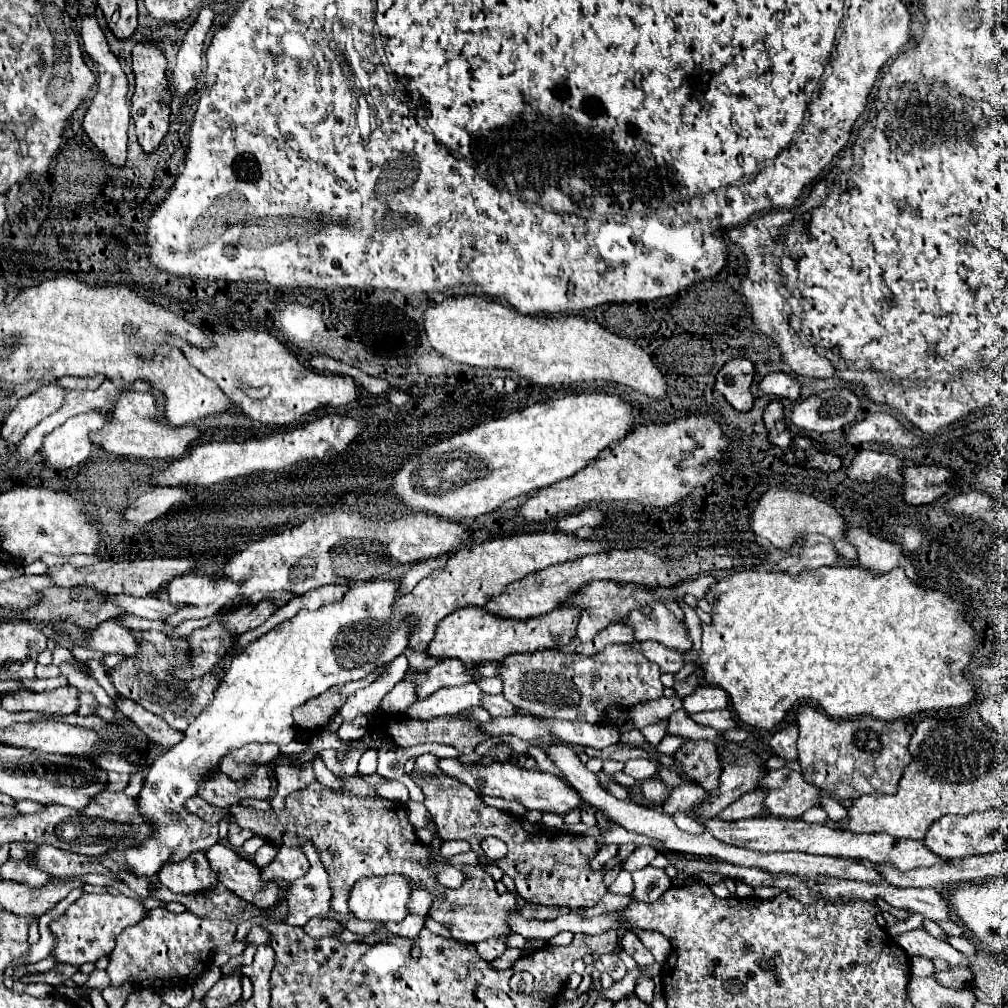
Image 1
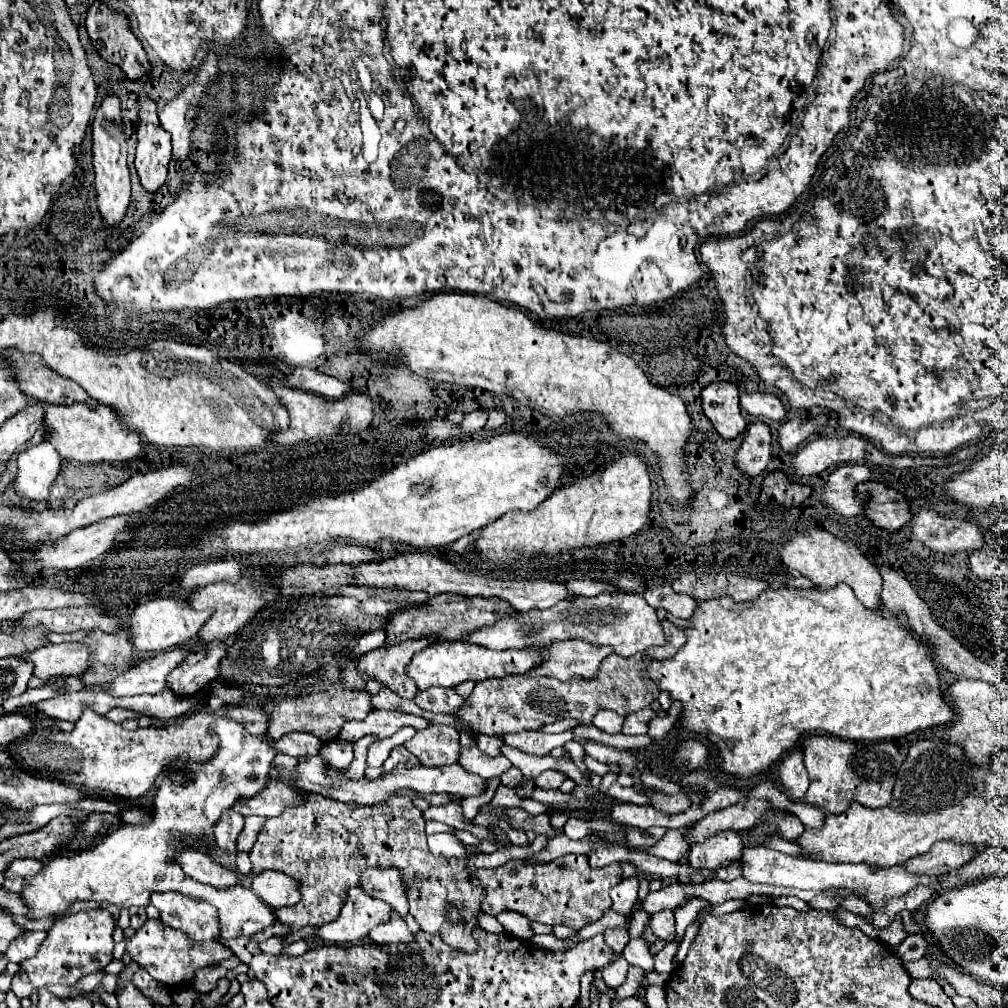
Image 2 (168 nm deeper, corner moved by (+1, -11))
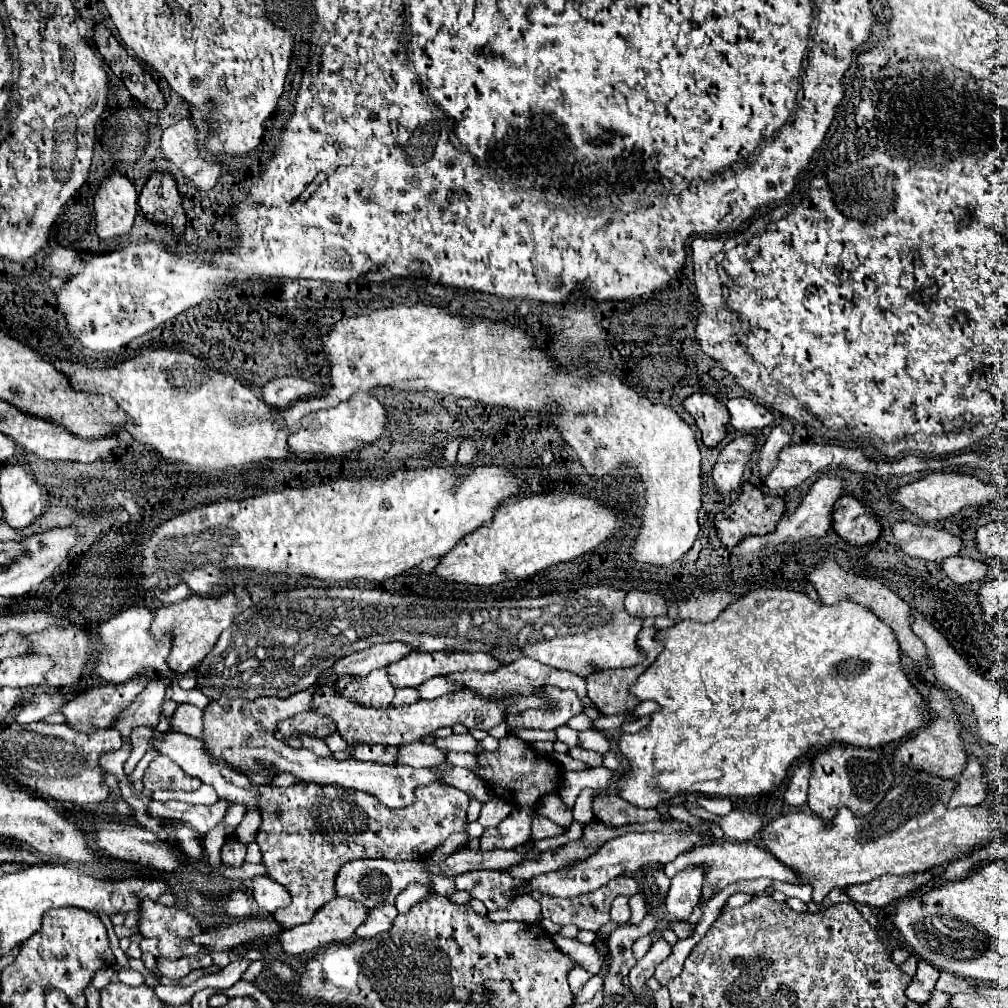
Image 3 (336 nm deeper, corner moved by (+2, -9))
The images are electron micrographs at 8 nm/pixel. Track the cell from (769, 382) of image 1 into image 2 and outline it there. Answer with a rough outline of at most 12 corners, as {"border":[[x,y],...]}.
{"border":[[743,394],[741,412],[781,422],[785,408],[773,394]]}

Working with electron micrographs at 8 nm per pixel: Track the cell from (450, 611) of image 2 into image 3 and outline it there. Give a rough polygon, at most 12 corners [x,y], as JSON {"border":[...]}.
{"border":[[406,642],[376,644],[352,652],[332,668],[338,676],[364,676],[406,658]]}

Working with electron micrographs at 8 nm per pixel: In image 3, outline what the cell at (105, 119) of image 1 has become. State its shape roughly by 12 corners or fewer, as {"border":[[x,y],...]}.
{"border":[[118,170],[94,196],[96,234],[130,232],[138,196]]}

